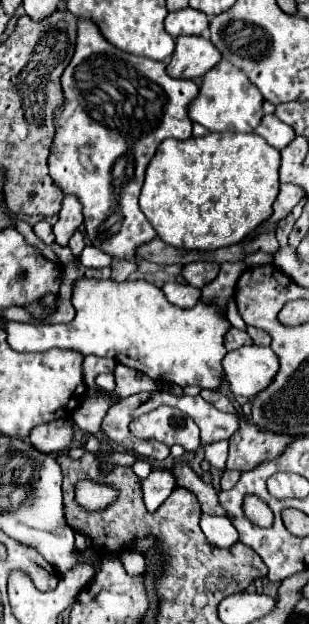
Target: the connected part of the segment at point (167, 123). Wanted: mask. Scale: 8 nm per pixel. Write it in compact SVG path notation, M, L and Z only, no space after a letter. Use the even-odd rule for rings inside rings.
M78 19L78 43L76 43L76 53L70 61L70 65L66 67L64 75L62 75L62 89L64 89L64 105L56 109L56 137L54 137L54 145L52 145L52 153L50 153L50 175L52 179L56 181L56 185L66 193L66 195L76 195L80 199L80 203L84 205L84 225L86 225L86 237L90 239L90 243L94 247L98 247L100 251L112 255L112 257L134 257L136 253L136 247L142 245L142 243L148 243L156 237L156 231L154 227L148 223L148 219L144 217L144 213L140 211L138 207L138 195L140 195L140 189L142 189L142 181L144 181L144 171L150 163L150 159L154 157L156 149L158 149L158 143L168 139L168 137L174 137L174 139L190 139L192 137L192 121L188 119L188 105L190 101L198 95L198 87L194 81L190 79L172 79L166 69L164 69L164 63L162 61L152 61L152 59L146 59L146 57L136 57L136 55L130 55L130 53L124 53L120 49L116 49L114 45L110 45L104 35L100 33L98 25L92 21L92 19ZM116 165L126 165L126 177L120 181L120 185L116 185L116 177L114 177L114 167Z

